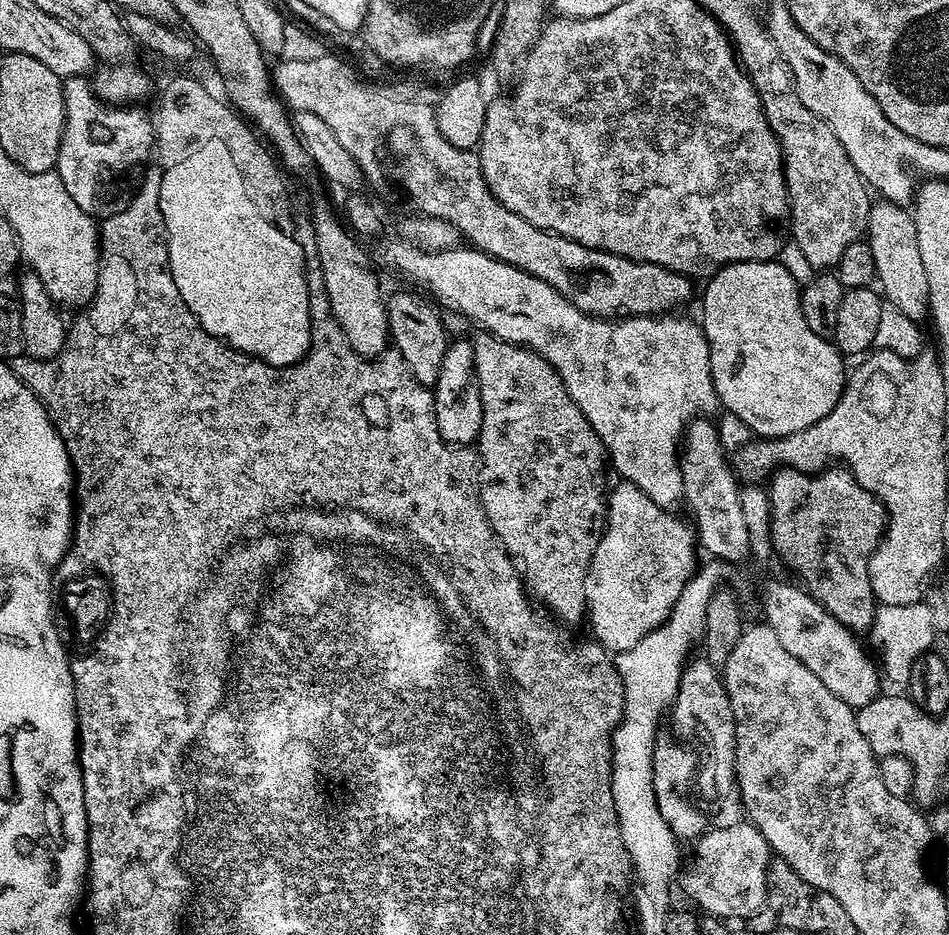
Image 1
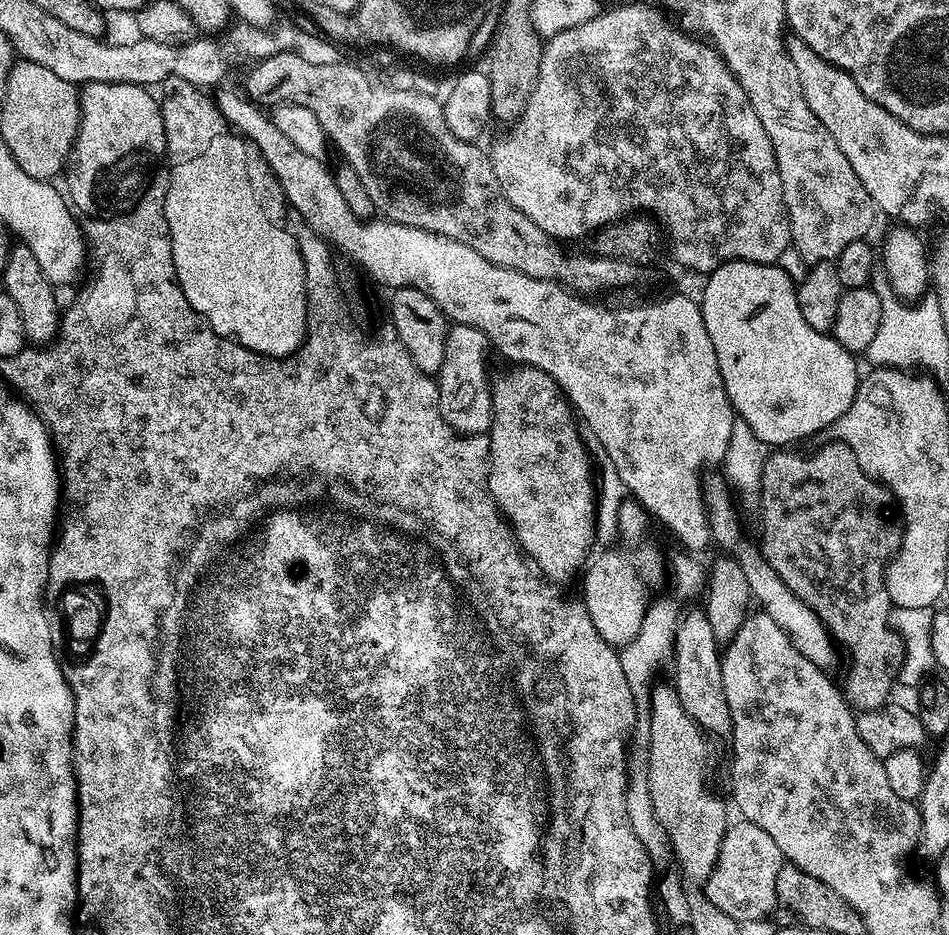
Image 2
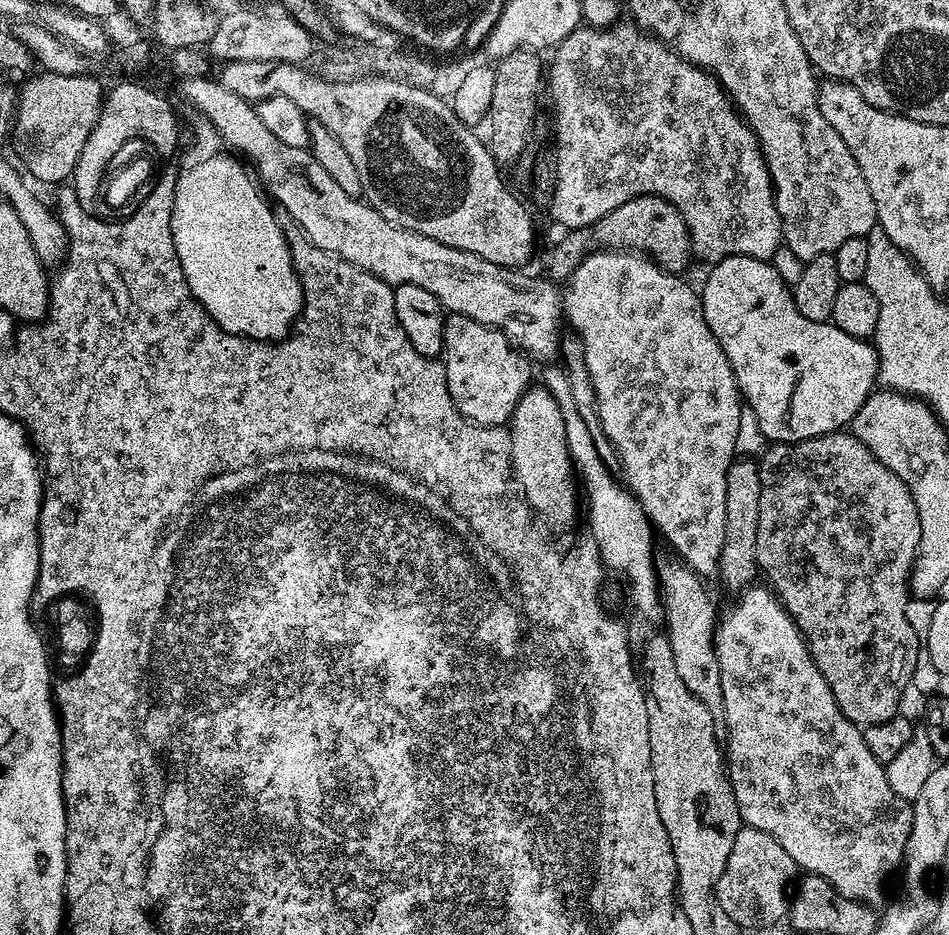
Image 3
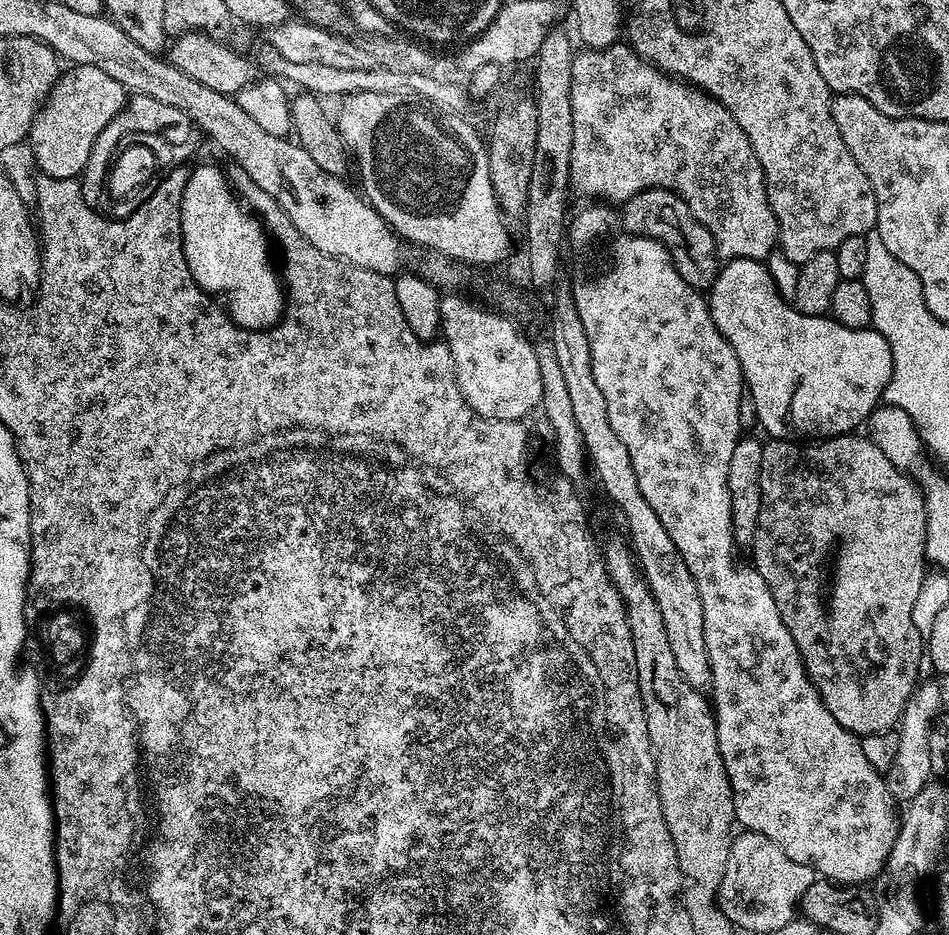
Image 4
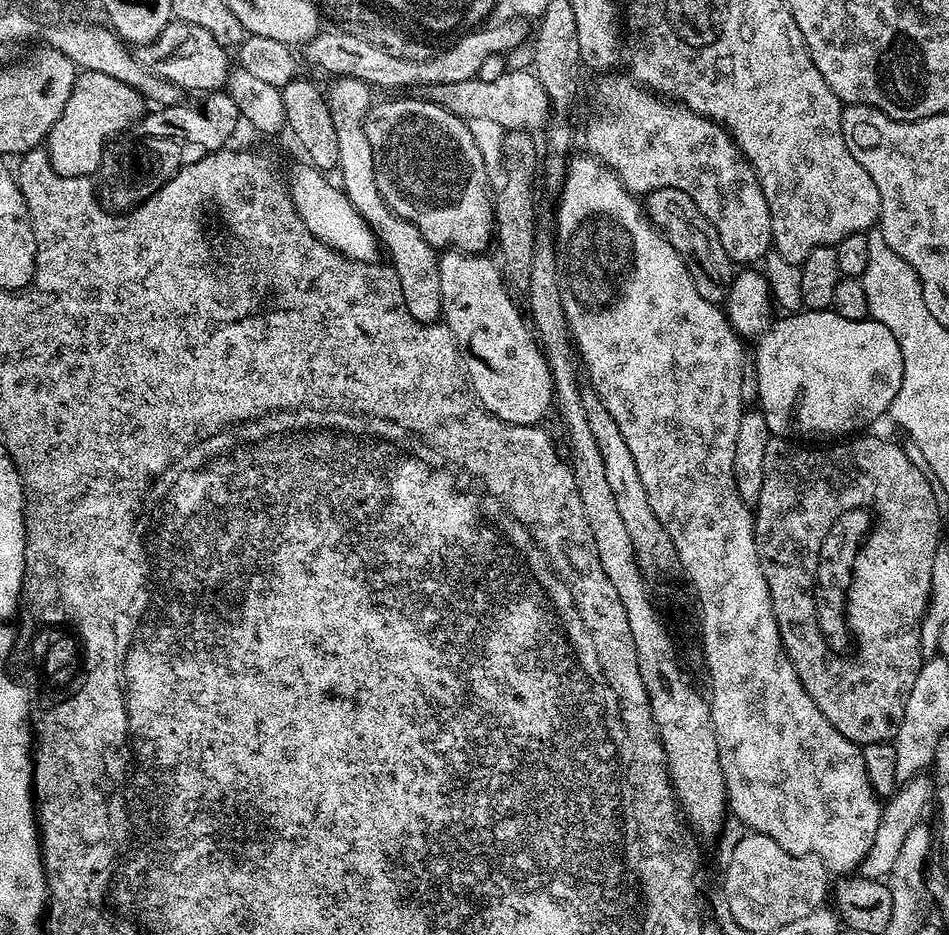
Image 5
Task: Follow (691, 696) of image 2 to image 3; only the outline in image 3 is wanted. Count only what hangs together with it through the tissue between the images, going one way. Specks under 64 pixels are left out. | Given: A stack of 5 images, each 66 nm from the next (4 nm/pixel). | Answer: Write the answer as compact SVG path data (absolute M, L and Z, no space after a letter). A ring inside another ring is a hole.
M674 556L660 557L655 561L656 579L659 582L661 604L664 607L662 617L666 622L665 635L670 642L670 648L674 653L674 663L678 666L678 674L682 677L682 682L694 694L694 698L701 700L713 714L719 713L724 707L722 702L722 674L718 670L718 658L716 657L715 646L715 626L718 622L714 606L703 586L703 579L696 575L681 559Z

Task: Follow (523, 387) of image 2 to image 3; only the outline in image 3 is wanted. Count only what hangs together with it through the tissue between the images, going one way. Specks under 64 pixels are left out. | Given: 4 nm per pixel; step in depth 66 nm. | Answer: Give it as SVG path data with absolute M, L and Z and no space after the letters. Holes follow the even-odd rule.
M532 386L522 394L510 421L510 439L512 474L529 509L537 517L545 516L556 524L570 523L576 516L578 477L572 467L570 450L566 450L562 412L547 388Z

